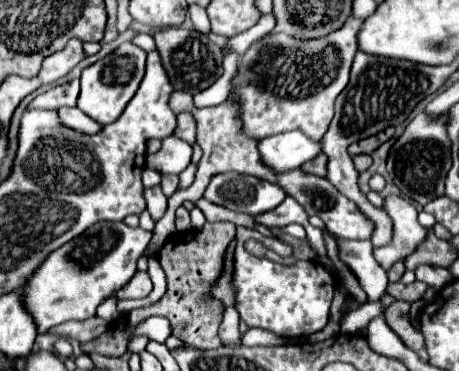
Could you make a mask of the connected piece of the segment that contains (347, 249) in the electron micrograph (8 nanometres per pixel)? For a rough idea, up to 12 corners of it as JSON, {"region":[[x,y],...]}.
{"region":[[370,241],[338,243],[340,261],[354,273],[368,301],[388,287]]}

